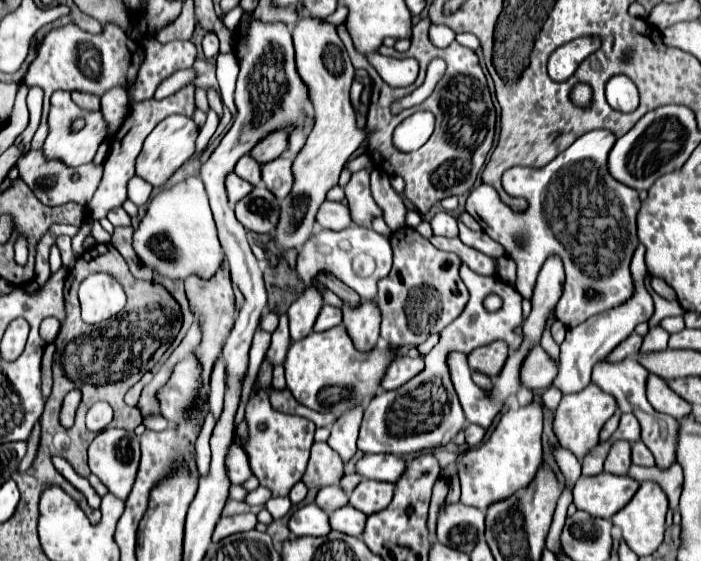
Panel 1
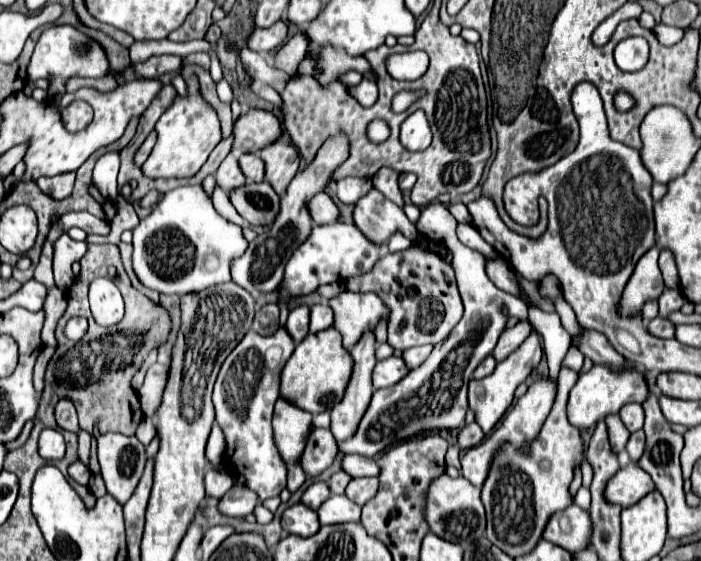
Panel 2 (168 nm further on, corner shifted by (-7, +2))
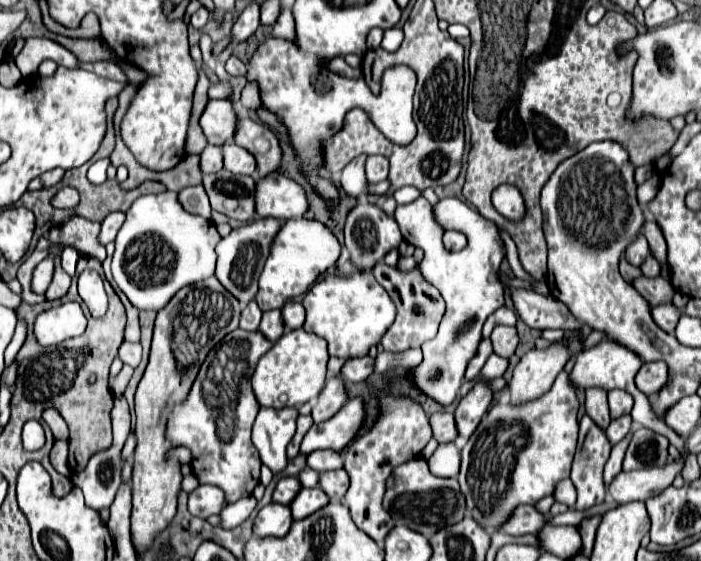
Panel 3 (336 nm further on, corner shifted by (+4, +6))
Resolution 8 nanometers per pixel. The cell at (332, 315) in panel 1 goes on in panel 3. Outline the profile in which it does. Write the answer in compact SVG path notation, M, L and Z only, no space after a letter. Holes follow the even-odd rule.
M286 302L282 308L282 318L286 324L286 330L296 330L304 326L306 320L306 308L300 302Z

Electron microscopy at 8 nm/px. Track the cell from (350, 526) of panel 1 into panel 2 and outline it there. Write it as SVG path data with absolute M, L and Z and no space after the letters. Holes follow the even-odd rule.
M329 496L323 506L319 506L319 524L343 524L343 522L359 522L361 506L351 502L347 496Z

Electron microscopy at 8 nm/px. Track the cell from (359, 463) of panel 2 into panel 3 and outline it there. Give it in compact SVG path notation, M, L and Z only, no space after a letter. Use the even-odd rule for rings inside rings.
M316 450L316 452L308 454L306 462L316 472L328 472L328 470L344 468L344 460L342 460L340 452L336 452L336 450Z

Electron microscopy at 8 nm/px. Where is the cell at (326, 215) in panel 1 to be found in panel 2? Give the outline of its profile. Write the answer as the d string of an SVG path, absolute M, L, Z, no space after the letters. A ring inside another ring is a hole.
M325 192L315 194L315 198L311 198L311 202L307 202L307 208L309 208L311 220L315 224L333 224L339 218L339 208L331 200L331 196Z

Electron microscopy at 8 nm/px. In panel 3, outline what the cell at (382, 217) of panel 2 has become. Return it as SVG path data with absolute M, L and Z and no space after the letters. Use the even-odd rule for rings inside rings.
M364 198L358 200L358 204L348 212L344 224L344 236L346 236L346 248L350 252L350 260L356 262L356 266L360 266L362 270L370 270L372 262L382 260L390 248L396 248L402 242L398 222L392 216L388 216L378 204L370 204Z

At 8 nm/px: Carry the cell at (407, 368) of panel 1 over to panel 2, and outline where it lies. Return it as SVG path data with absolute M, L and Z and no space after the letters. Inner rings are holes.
M391 356L391 358L385 358L381 362L375 364L375 370L373 370L373 388L387 388L387 386L393 386L397 384L405 374L407 374L407 366L403 362L401 356Z

